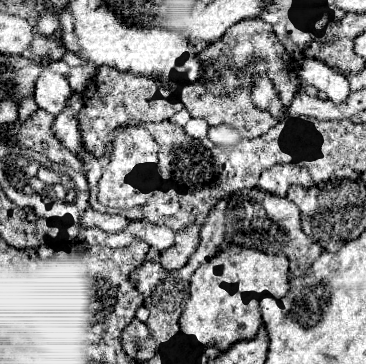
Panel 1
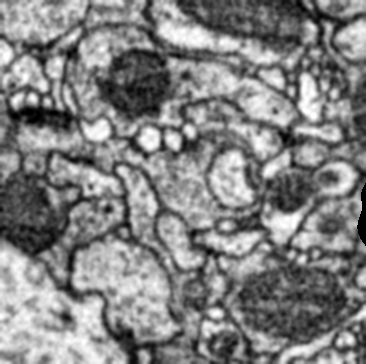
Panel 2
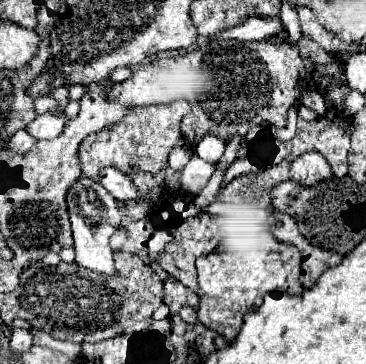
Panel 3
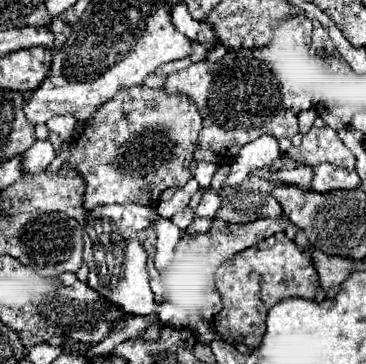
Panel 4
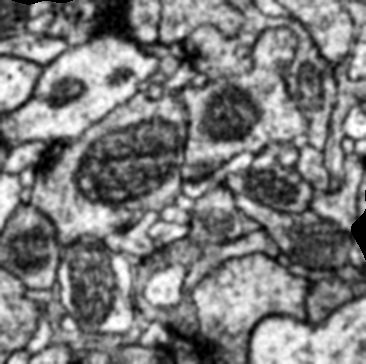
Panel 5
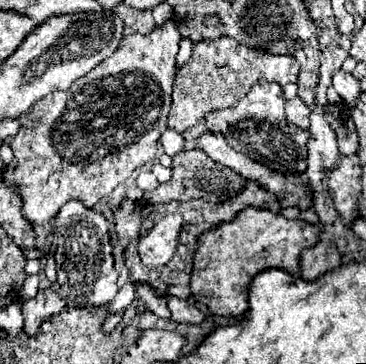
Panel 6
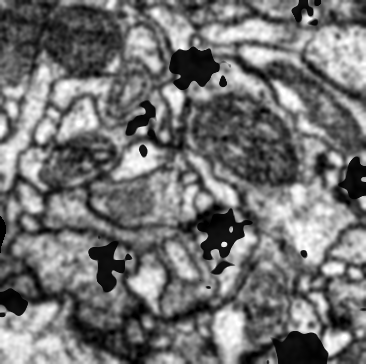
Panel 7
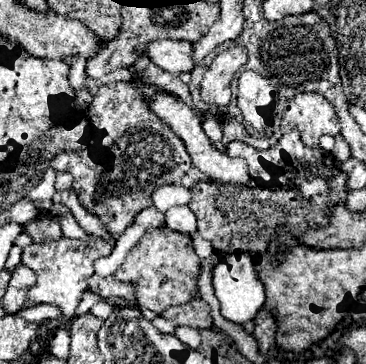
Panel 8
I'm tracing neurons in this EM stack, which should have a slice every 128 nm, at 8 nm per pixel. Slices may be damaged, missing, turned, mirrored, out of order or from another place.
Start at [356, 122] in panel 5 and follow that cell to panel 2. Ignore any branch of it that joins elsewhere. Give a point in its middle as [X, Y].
[0, 54]

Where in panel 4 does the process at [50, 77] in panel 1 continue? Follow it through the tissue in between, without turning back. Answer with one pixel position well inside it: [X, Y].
[35, 161]

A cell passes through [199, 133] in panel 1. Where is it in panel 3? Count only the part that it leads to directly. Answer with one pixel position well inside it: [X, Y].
[198, 174]

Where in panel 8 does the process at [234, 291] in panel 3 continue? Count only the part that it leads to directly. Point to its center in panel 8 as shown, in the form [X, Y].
[310, 291]

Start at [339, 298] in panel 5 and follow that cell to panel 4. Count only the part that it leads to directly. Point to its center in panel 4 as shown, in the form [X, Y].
[333, 270]

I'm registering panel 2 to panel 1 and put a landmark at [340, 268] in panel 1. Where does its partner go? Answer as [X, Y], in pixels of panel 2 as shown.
[25, 268]

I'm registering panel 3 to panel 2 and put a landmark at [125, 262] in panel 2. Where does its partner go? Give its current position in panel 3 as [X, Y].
[240, 262]

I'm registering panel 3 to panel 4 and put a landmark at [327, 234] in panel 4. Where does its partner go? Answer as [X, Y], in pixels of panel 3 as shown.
[315, 228]

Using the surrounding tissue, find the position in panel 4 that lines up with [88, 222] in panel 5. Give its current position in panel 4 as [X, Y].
[109, 209]

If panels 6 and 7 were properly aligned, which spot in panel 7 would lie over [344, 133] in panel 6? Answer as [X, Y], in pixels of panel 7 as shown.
[5, 150]

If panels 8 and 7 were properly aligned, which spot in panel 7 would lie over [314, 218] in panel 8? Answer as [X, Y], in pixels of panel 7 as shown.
[66, 202]

